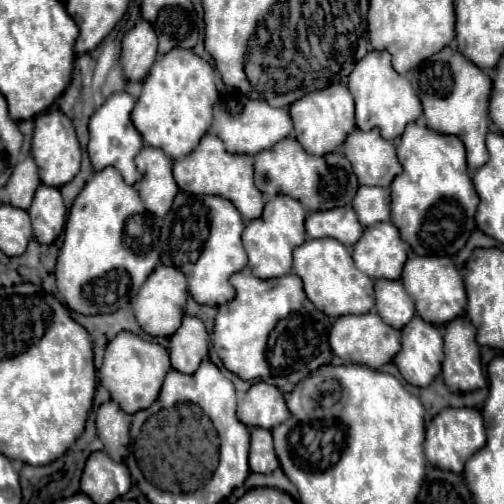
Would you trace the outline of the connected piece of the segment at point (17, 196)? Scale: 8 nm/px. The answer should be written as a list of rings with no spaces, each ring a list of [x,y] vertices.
[[[27,156],[25,160],[21,160],[15,166],[15,172],[11,174],[11,180],[7,182],[5,190],[9,194],[9,204],[15,208],[23,208],[27,210],[31,206],[33,194],[39,188],[41,180],[35,168],[35,160],[31,156]]]

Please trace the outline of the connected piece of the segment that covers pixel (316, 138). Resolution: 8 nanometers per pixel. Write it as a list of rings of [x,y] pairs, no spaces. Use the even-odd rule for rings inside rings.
[[[333,84],[331,88],[323,88],[299,98],[295,104],[291,104],[289,116],[295,126],[295,138],[311,156],[325,156],[335,152],[345,142],[347,134],[355,130],[353,96],[345,84]]]

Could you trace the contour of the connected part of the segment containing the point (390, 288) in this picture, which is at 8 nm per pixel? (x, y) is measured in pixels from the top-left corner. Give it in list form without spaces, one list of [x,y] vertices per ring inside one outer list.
[[[375,280],[377,314],[385,324],[401,330],[415,316],[415,302],[407,296],[401,280]]]

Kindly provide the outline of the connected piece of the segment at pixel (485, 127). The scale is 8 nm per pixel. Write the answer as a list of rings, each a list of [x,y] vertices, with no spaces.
[[[445,46],[441,52],[421,62],[409,80],[423,104],[423,114],[427,126],[439,134],[457,136],[467,150],[467,166],[475,170],[487,162],[485,136],[489,132],[489,96],[491,96],[491,78],[471,64],[457,48]]]

